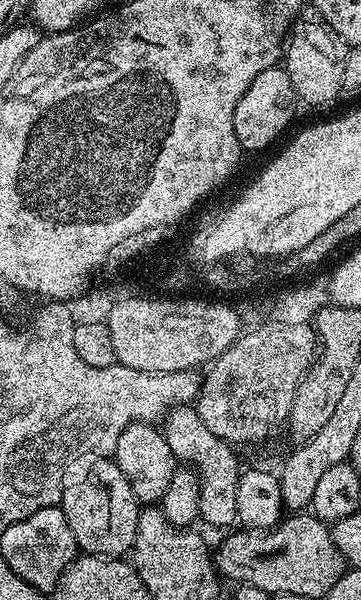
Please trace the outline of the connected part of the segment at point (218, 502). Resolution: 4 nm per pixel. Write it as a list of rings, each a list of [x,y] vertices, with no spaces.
[[[193,405],[174,406],[166,414],[162,421],[162,435],[168,440],[168,448],[172,448],[175,459],[179,463],[185,464],[193,469],[198,475],[200,484],[200,504],[198,505],[199,519],[210,526],[230,526],[238,522],[238,505],[236,504],[236,484],[240,473],[238,458],[234,455],[235,447],[230,444],[224,445],[222,439],[217,438],[212,432],[208,432],[208,427],[204,420],[200,419],[197,409]]]

